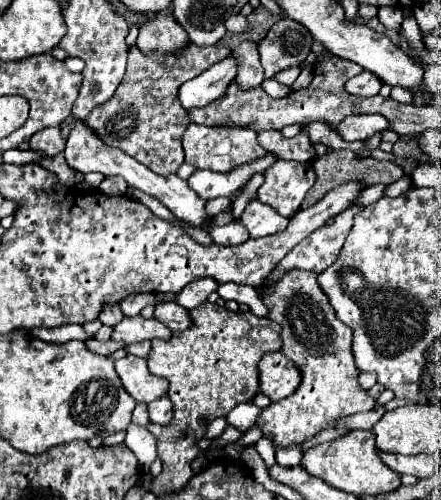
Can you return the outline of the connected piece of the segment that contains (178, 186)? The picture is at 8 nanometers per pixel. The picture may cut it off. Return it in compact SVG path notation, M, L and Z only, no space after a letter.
M67 118L63 124L71 124L73 122L73 132L69 134L67 138L67 148L65 148L65 158L67 158L67 164L81 172L81 174L87 174L87 172L101 172L103 176L123 176L127 180L129 186L133 188L139 188L151 196L155 196L157 200L161 200L173 214L175 218L195 226L195 228L209 228L209 220L211 216L205 212L205 200L199 198L197 194L193 194L193 190L189 190L187 182L181 180L177 174L169 174L169 176L159 176L151 170L147 170L143 164L139 164L135 158L123 154L119 148L111 148L107 146L97 134L93 134L93 130L89 130L83 120L75 120L75 118Z

